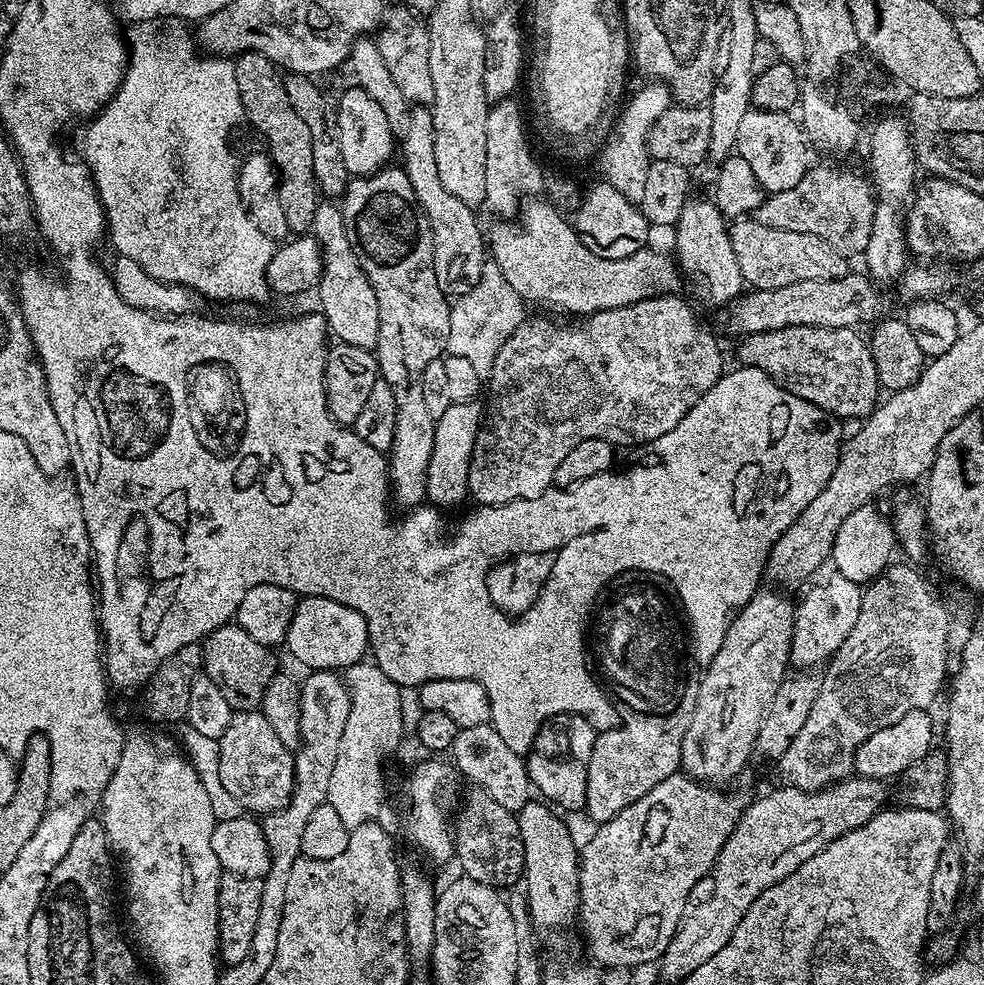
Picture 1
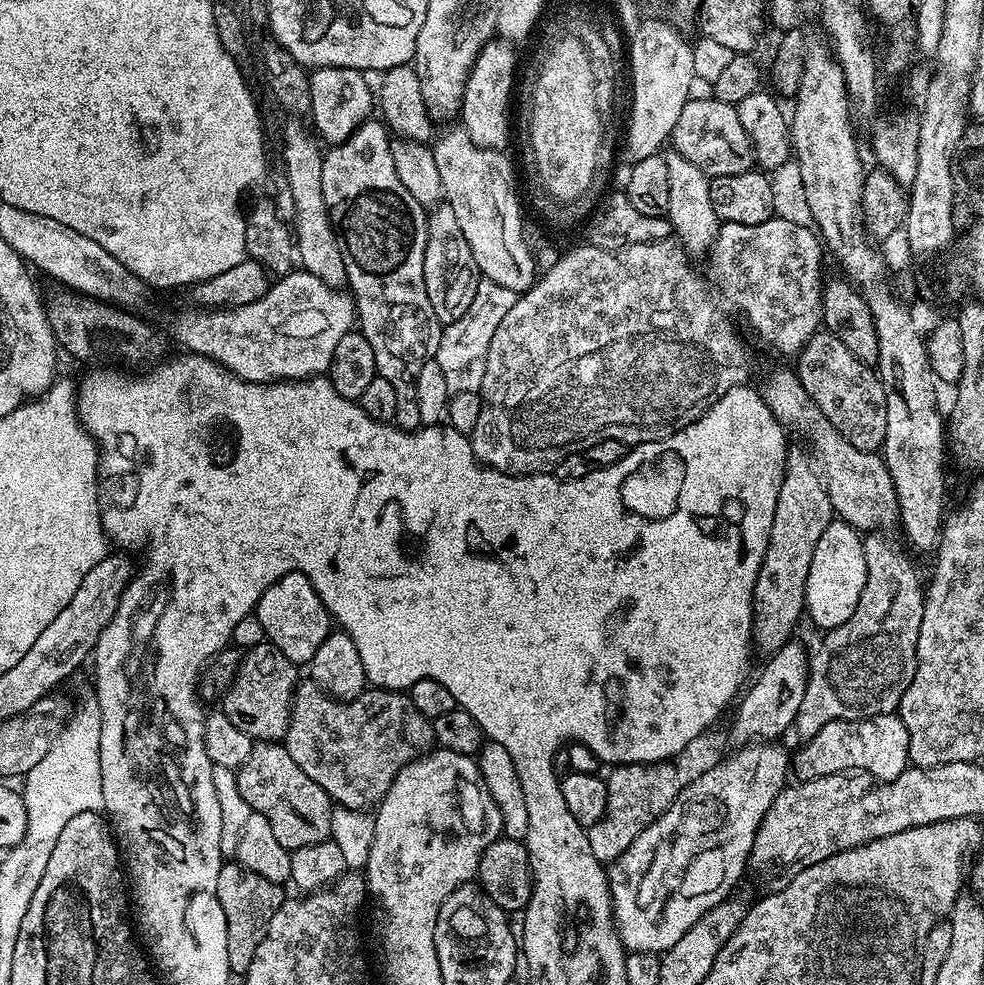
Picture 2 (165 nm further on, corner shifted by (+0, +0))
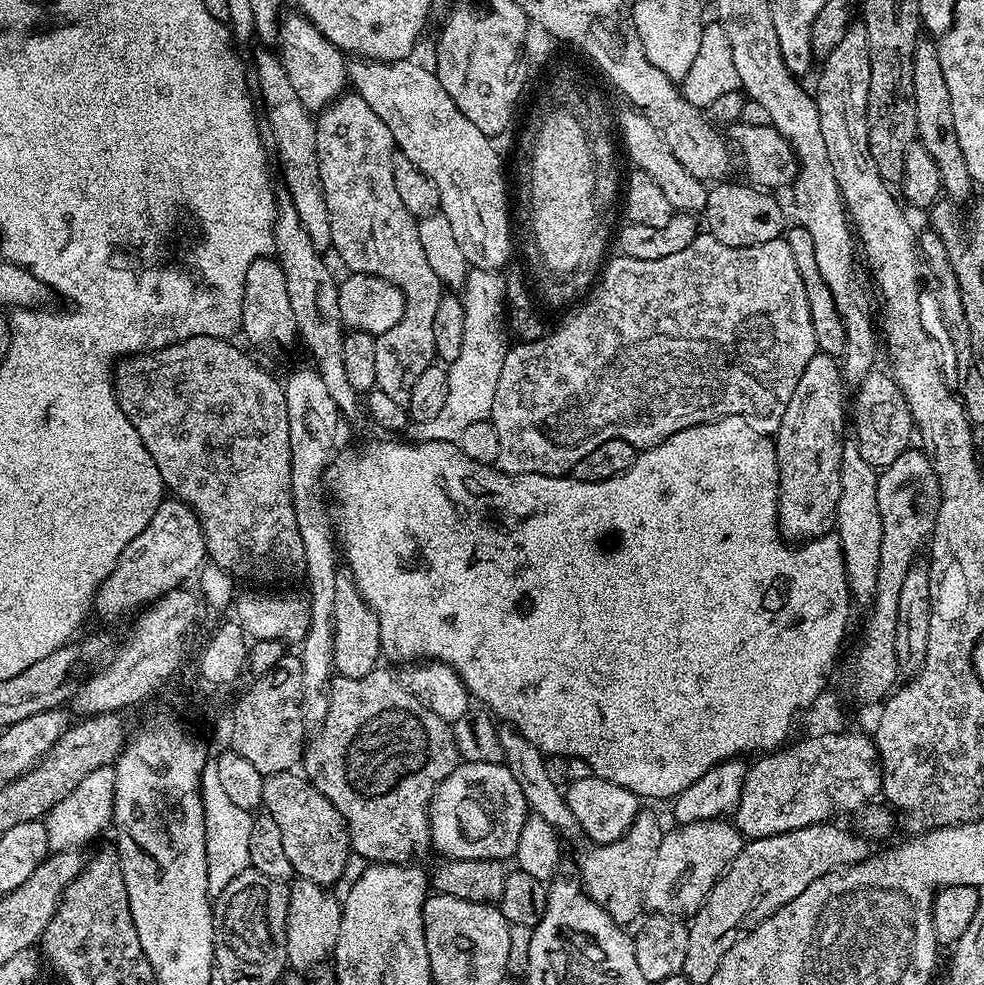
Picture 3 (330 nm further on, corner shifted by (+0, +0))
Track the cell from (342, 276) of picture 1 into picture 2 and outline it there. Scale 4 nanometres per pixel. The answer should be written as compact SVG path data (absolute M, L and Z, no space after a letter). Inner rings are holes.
M292 118L284 128L284 176L286 186L294 197L294 252L303 271L322 278L326 286L343 289L348 282L346 262L342 258L342 245L332 219L328 216L326 197L322 194L322 162L324 152L319 139L307 127Z

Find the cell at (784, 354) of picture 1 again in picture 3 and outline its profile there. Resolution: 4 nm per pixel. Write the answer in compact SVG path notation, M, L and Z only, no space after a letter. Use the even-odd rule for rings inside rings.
M880 371L865 374L864 379L859 381L856 401L850 404L850 424L856 427L854 439L858 450L862 458L866 458L866 462L877 470L888 468L894 458L908 451L914 440L914 425L906 398L902 398L902 390L898 390L891 375L887 371Z

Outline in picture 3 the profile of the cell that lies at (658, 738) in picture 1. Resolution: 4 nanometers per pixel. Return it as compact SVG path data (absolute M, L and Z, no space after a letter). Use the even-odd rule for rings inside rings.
M647 810L637 812L630 830L622 834L613 844L597 844L583 853L585 863L585 886L593 898L602 903L606 910L614 916L614 920L629 925L641 913L643 887L646 886L646 874L650 870L654 858L658 854L658 846L662 842L665 829L651 816Z

